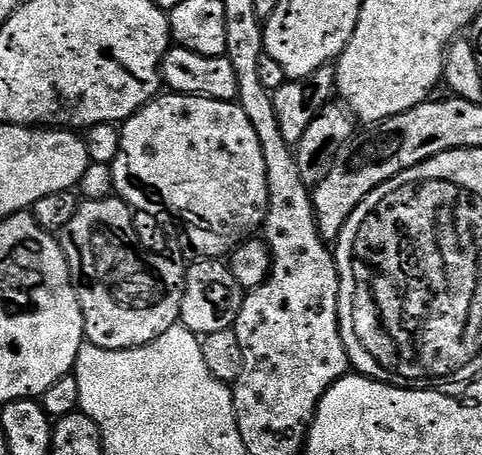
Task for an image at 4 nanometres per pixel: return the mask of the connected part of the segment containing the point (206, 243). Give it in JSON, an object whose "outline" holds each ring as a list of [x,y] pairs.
{"outline":[[[159,95],[138,113],[132,114],[121,126],[120,151],[112,166],[114,171],[114,193],[130,206],[131,210],[147,213],[158,221],[170,225],[178,241],[186,249],[191,249],[198,259],[222,259],[242,242],[253,238],[263,228],[268,211],[268,179],[264,171],[264,155],[260,152],[260,139],[248,123],[248,115],[233,101],[213,101],[207,97],[187,97],[185,95]]]}

